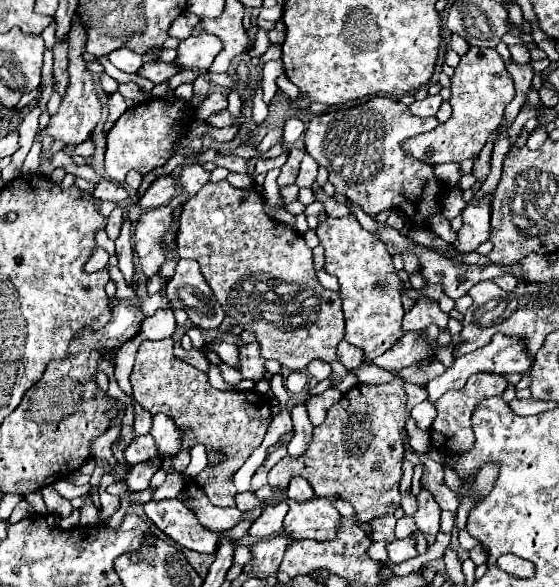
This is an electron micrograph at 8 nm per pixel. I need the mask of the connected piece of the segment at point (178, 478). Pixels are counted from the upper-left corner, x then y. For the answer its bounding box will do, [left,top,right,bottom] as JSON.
[151,474,185,500]

